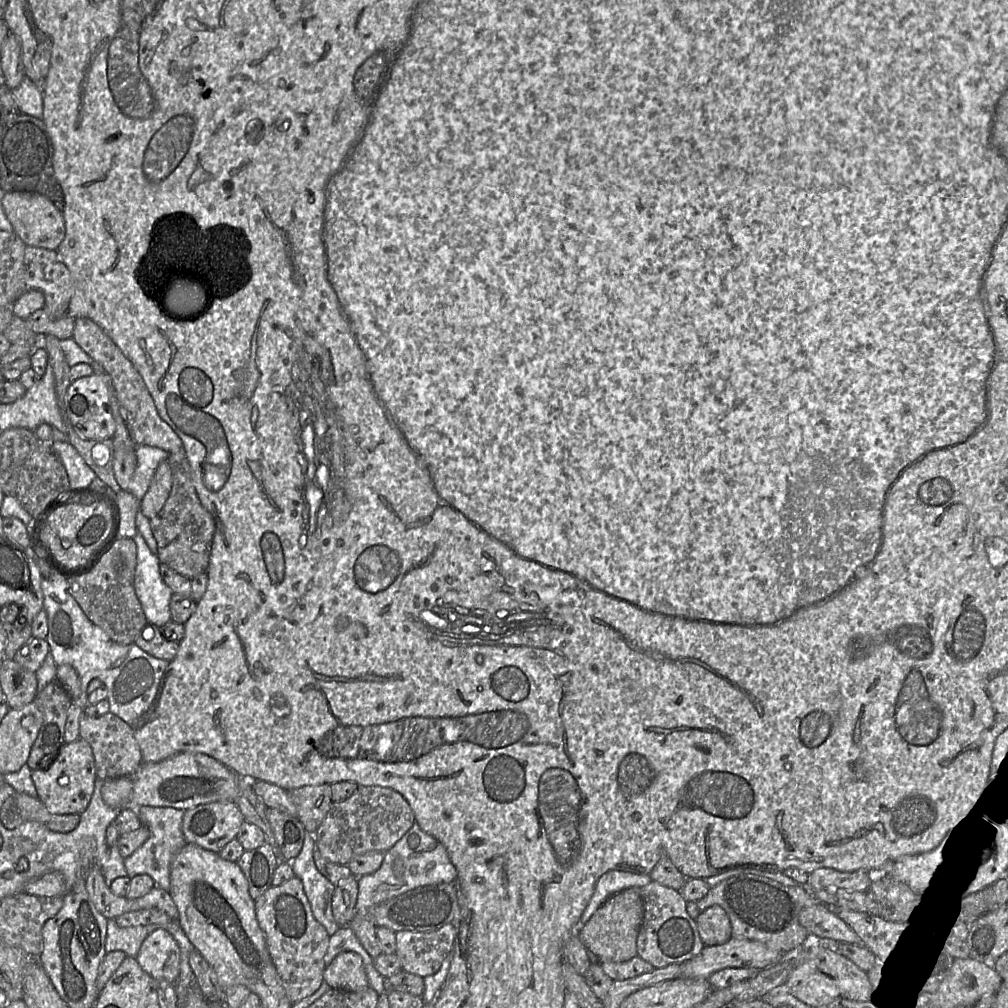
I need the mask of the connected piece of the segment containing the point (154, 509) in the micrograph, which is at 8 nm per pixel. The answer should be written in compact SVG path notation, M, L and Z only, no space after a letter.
M167 459L158 465L150 487L140 502L140 509L148 519L155 517L163 508L171 488L172 471Z

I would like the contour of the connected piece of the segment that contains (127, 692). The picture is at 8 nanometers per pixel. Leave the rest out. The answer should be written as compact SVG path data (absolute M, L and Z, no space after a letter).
M35 559L35 562L43 577L43 609L48 620L45 639L50 653L57 665L71 665L81 680L81 694L73 700L74 704L80 708L88 706L87 689L90 681L97 678L107 687L110 712L133 726L152 706L169 662L149 655L135 643L120 645L112 641L105 631L89 620L70 594L68 579L51 570L41 559Z

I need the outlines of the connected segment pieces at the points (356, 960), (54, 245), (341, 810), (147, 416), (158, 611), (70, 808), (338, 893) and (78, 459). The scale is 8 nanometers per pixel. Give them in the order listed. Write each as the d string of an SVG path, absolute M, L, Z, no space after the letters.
M341 952L329 963L323 981L332 989L358 992L369 987L362 958L355 952Z
M6 192L2 208L14 232L24 244L57 251L65 238L65 221L62 212L46 196L36 192Z
M358 786L353 795L340 802L332 802L323 822L315 832L317 850L328 861L341 865L348 863L356 856L369 851L387 852L413 826L415 816L407 800L397 791L382 786Z
M78 318L72 338L111 377L122 416L136 445L158 447L168 453L182 449L182 440L159 416L143 378L103 329L89 318Z
M140 532L134 541L137 546L137 565L134 589L149 624L163 627L171 620L171 588L160 575L160 562L148 547Z
M79 738L73 742L65 743L56 759L48 768L32 770L32 780L35 784L38 797L55 814L81 814L92 798L94 788L96 766L91 745Z
M356 876L342 880L335 886L332 913L340 927L348 926L355 914L358 890L358 877Z
M53 441L53 451L66 469L72 492L91 491L89 487L97 477L78 451L67 441Z

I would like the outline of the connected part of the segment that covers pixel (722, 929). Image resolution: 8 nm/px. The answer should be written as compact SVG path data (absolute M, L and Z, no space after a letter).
M719 905L705 909L695 921L705 946L722 945L732 937L732 927L728 915Z

